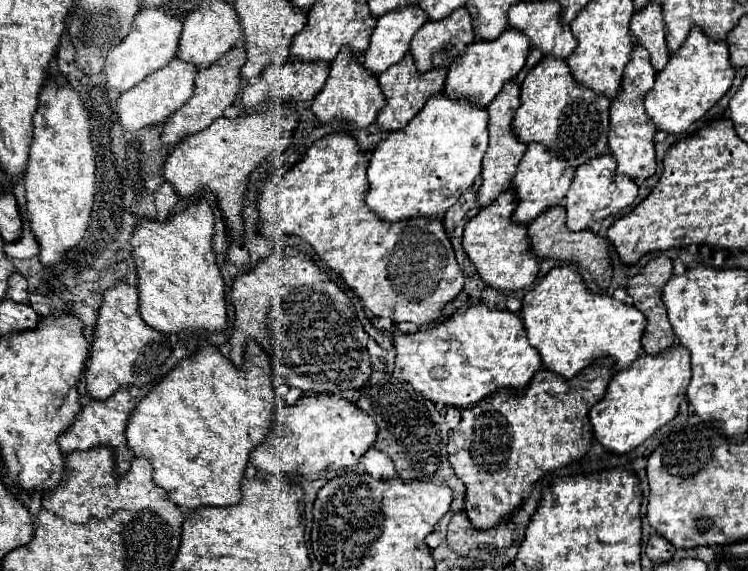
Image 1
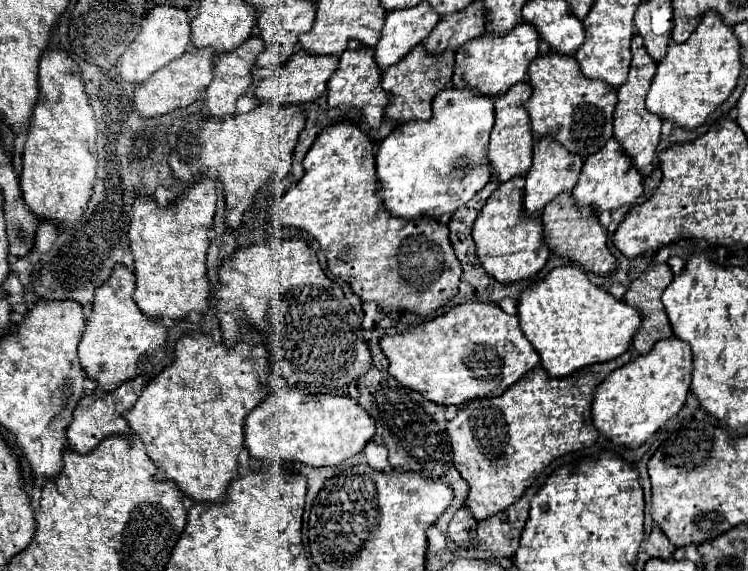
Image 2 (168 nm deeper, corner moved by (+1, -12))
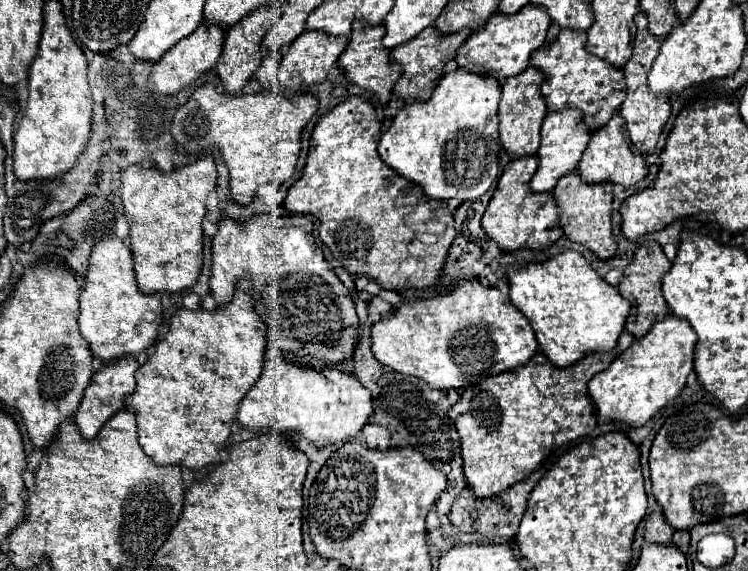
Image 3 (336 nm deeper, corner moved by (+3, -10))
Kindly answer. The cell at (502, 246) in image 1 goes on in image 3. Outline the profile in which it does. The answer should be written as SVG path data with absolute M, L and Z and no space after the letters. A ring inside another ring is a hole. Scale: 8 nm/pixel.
M537 156L515 158L507 164L503 176L497 182L493 198L483 214L483 230L487 230L487 238L499 242L503 252L517 252L517 250L547 250L555 244L563 232L559 228L559 216L555 220L555 200L547 194L535 194L529 188L529 180L537 170Z

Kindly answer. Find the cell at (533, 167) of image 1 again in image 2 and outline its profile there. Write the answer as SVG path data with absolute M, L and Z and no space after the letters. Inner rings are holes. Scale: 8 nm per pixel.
M553 136L539 138L535 142L535 148L533 148L533 166L525 176L525 180L527 180L527 184L525 184L525 208L527 208L527 212L539 212L555 196L559 196L563 192L571 192L573 186L577 184L581 168L583 168L583 158L579 154L573 154L567 148L563 148L559 144L559 140L555 140Z

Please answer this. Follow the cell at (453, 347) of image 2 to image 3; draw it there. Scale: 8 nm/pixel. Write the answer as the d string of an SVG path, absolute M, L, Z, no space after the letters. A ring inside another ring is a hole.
M461 280L451 292L439 294L433 300L413 300L397 308L389 318L383 318L371 328L371 350L375 358L391 370L415 376L427 382L433 390L459 390L481 382L483 378L503 372L515 372L527 364L537 352L537 340L527 318L511 304L509 296L491 286L481 286L477 280Z

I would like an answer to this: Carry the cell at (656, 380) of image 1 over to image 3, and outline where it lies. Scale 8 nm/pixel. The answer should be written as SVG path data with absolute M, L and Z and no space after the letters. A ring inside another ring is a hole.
M671 314L665 316L651 328L651 332L647 332L645 338L635 340L623 356L615 358L607 370L591 378L589 396L597 414L605 420L619 420L631 428L645 426L685 388L687 376L693 370L695 342L697 334L687 320Z

